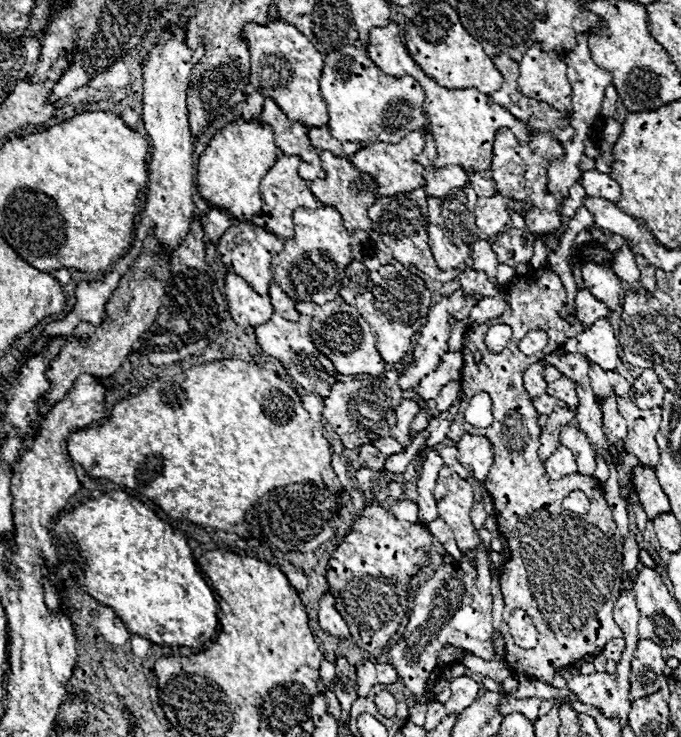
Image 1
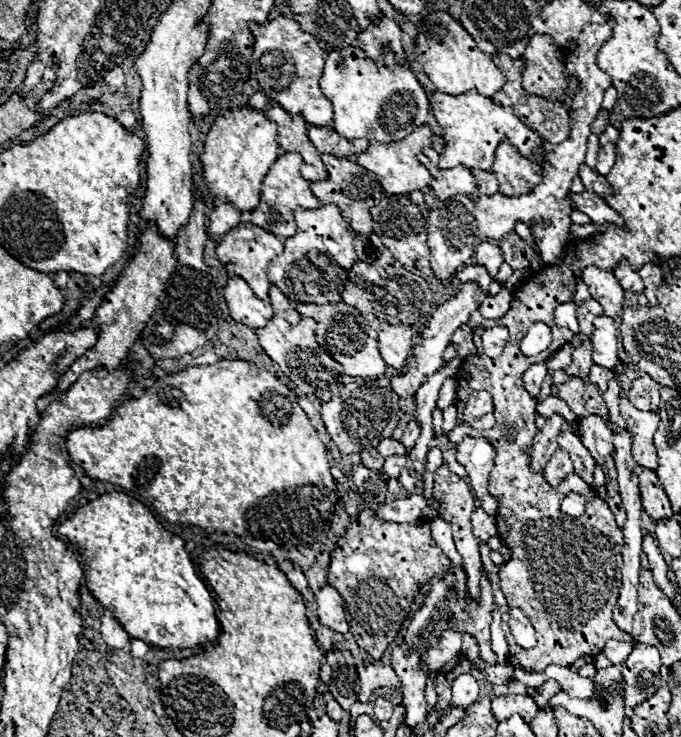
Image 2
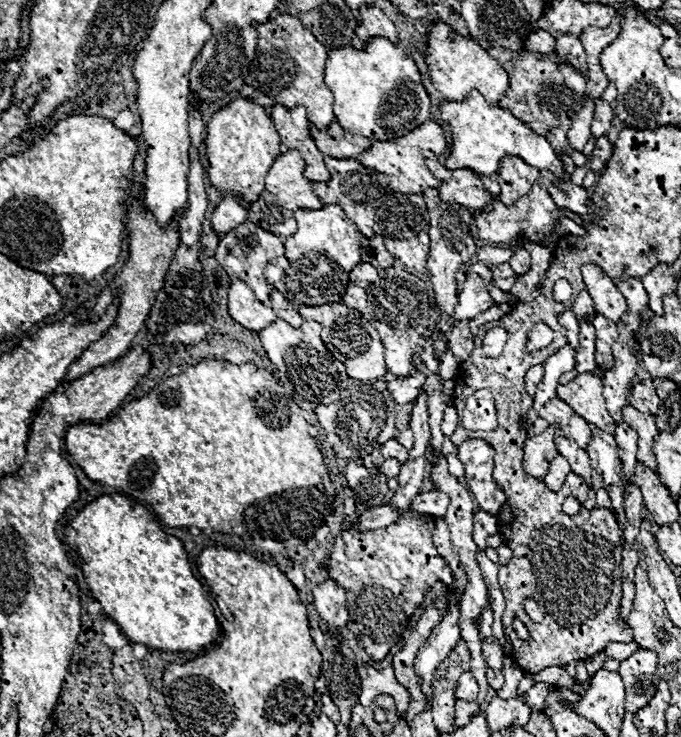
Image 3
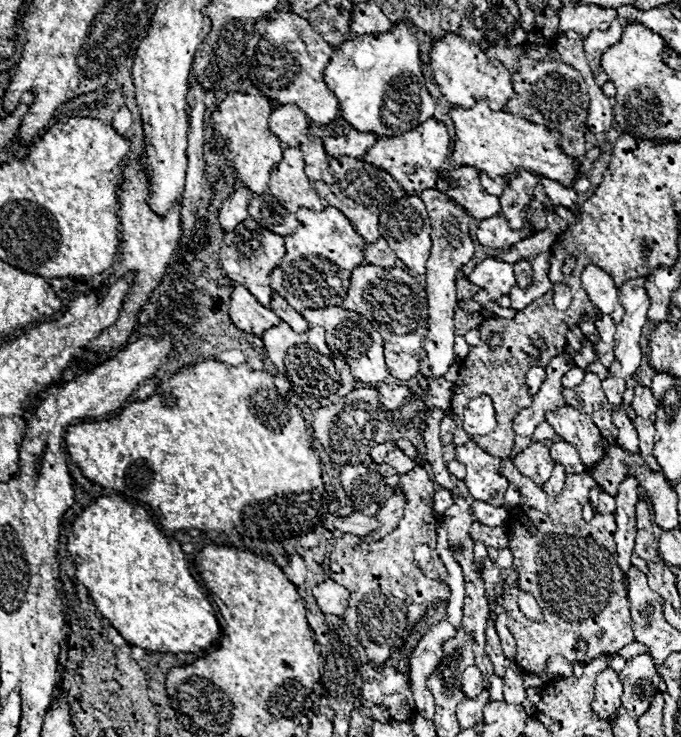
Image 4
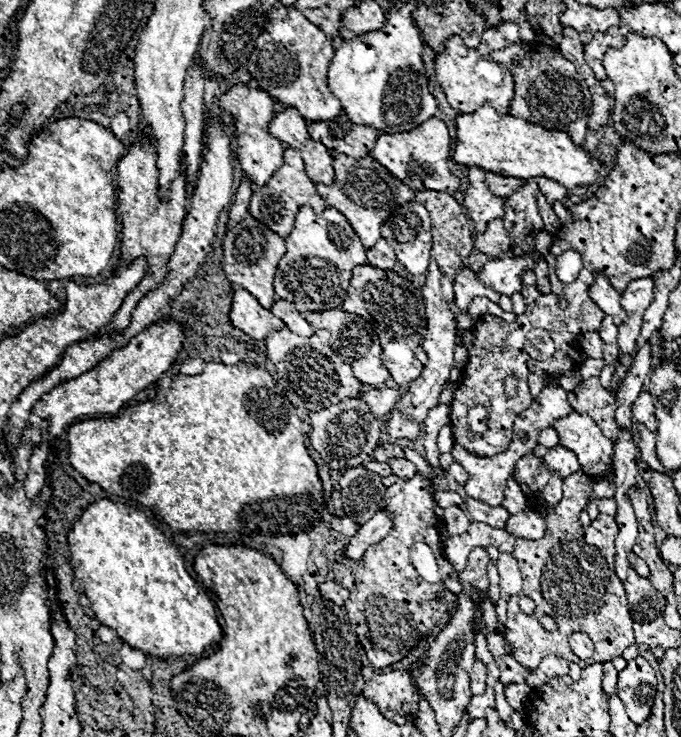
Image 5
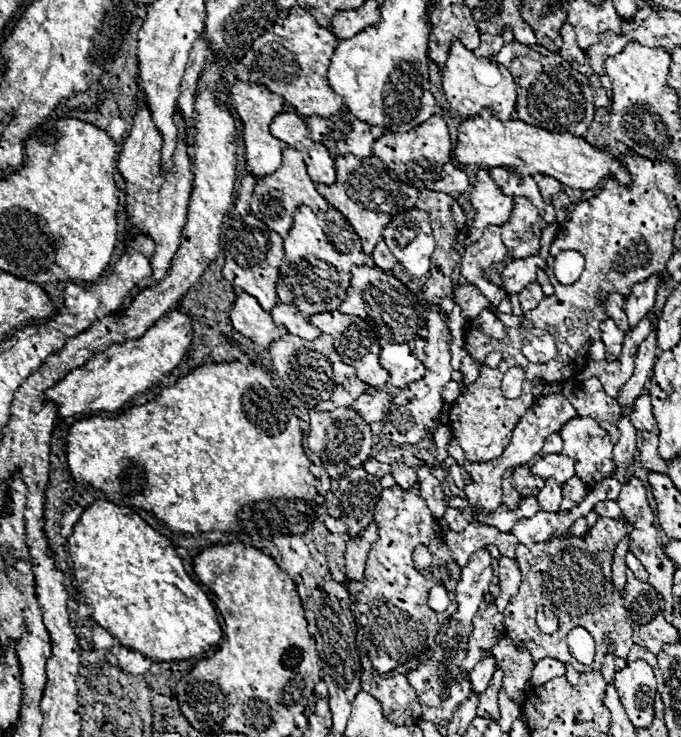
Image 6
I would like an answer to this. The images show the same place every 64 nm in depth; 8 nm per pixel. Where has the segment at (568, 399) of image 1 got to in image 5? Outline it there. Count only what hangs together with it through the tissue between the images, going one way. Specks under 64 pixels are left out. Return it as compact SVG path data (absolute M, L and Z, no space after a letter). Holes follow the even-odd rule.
M598 376L582 380L574 390L568 392L568 400L578 414L594 418L594 422L602 428L606 438L616 440L620 436L620 426L614 418L616 414L614 394L604 390Z

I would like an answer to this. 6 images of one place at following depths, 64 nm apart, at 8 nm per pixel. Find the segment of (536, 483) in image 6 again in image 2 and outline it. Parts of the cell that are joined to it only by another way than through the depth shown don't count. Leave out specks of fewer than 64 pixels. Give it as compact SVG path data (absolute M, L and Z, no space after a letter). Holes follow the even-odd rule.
M552 416L550 420L546 420L546 426L534 436L532 440L532 448L530 448L530 470L534 472L544 472L546 462L554 456L554 452L558 450L556 438L560 436L564 420L560 416Z

